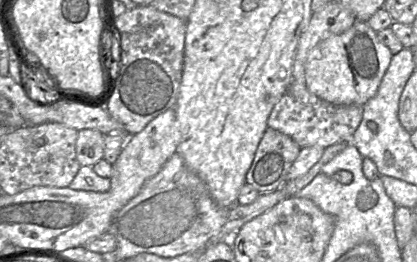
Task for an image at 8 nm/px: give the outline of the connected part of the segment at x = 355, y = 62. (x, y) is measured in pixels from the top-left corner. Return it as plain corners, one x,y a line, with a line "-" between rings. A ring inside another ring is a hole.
356,19
348,30
330,35
311,51
305,64
306,87
335,105
364,106
377,93
392,57
390,49
378,40
368,23

